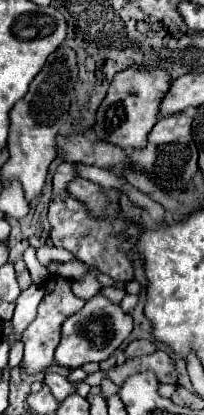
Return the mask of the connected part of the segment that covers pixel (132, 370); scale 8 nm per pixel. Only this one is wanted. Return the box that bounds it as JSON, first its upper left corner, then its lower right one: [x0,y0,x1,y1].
[83,350,177,387]

